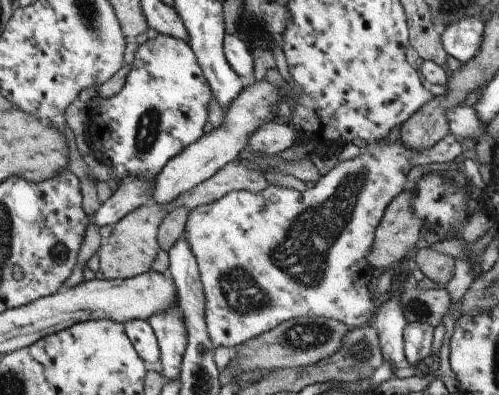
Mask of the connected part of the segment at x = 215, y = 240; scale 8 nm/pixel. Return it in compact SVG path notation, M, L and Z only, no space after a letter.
M446 135L443 140L436 142L434 146L430 146L430 148L426 148L426 150L422 151L410 150L410 148L402 144L402 140L400 139L394 142L388 142L388 138L385 137L382 138L382 140L368 143L366 147L361 149L358 157L340 161L330 172L320 177L311 190L297 191L269 184L266 190L262 190L262 192L258 192L258 194L252 194L252 192L248 191L229 192L226 196L222 196L222 198L218 200L196 207L188 216L185 226L185 239L186 242L188 242L188 246L190 246L190 250L192 250L192 254L194 254L194 258L196 258L196 262L198 262L200 280L203 284L205 294L204 316L206 318L206 328L208 328L208 336L210 336L214 348L224 346L224 348L233 350L236 346L276 328L276 326L282 324L282 322L286 322L288 319L322 317L343 322L349 327L360 327L360 324L366 324L366 322L372 321L378 305L372 300L368 288L374 277L374 268L370 266L367 256L372 250L372 242L376 228L380 224L387 206L409 186L406 178L408 177L408 172L410 172L414 166L434 164L434 162L438 164L452 162L457 156L460 157L462 152L462 145L453 135Z

